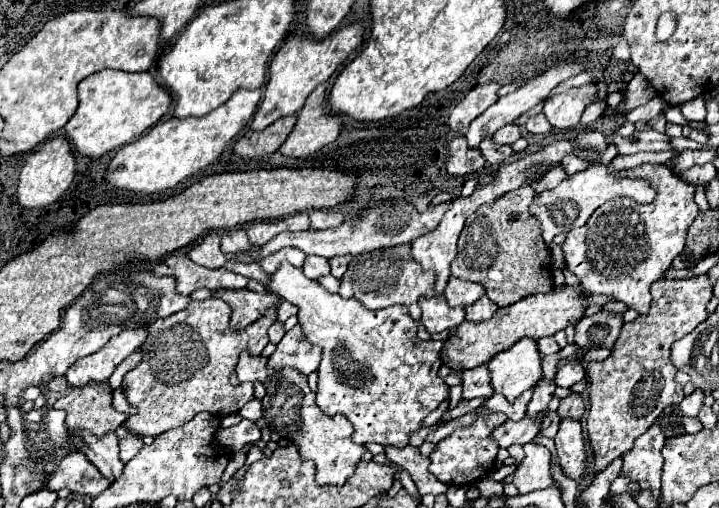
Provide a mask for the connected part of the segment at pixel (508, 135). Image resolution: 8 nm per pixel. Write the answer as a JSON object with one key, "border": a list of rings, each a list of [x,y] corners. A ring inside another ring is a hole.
{"border":[[[509,123],[509,125],[505,125],[505,127],[501,127],[495,135],[493,135],[493,139],[495,139],[495,143],[507,143],[507,145],[511,145],[511,143],[515,143],[517,139],[521,137],[521,133],[519,133],[519,127],[517,125],[513,125],[513,123]]]}

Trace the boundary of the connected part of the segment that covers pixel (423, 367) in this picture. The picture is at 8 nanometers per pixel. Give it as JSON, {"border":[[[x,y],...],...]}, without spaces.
{"border":[[[281,263],[275,273],[269,275],[265,285],[271,293],[299,307],[299,325],[305,331],[305,337],[321,345],[323,359],[317,369],[317,405],[323,413],[335,415],[343,413],[353,425],[353,441],[363,443],[381,443],[383,447],[409,445],[409,435],[421,429],[421,421],[435,411],[447,397],[449,387],[437,375],[441,367],[441,349],[443,341],[421,341],[417,337],[417,323],[411,319],[405,305],[391,305],[379,311],[369,311],[357,299],[343,299],[337,293],[329,293],[317,281],[311,281],[303,275],[301,269],[291,263]]]}

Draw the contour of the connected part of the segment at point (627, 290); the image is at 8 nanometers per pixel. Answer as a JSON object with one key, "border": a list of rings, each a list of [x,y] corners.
{"border":[[[639,165],[635,169],[629,171],[617,171],[616,178],[639,178],[649,181],[649,185],[657,191],[657,197],[653,199],[653,203],[649,205],[641,205],[641,203],[633,203],[633,199],[621,197],[621,199],[613,199],[609,203],[605,203],[603,207],[599,207],[587,221],[585,227],[581,229],[571,229],[567,233],[563,247],[565,253],[565,265],[571,273],[575,273],[583,285],[583,289],[587,293],[605,293],[615,297],[617,301],[623,301],[627,307],[635,309],[637,313],[647,313],[649,305],[651,305],[651,285],[663,275],[665,269],[671,267],[671,261],[675,259],[675,255],[679,255],[685,247],[685,237],[687,237],[687,229],[691,227],[691,223],[695,221],[695,217],[699,215],[697,203],[693,201],[695,197],[695,185],[683,181],[679,175],[675,175],[671,169],[667,169],[665,165]]]}

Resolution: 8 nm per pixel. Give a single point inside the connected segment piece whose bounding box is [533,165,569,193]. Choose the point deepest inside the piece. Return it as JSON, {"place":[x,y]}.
{"place":[555,176]}

